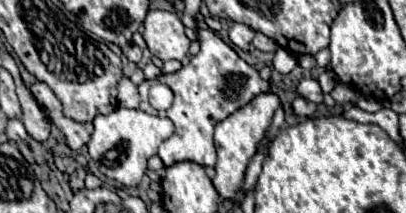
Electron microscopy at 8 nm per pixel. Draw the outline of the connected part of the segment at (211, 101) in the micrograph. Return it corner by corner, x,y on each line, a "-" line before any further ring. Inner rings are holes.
199,28
199,32
201,32
201,50
197,56
189,60
187,66
183,66
173,74
161,74
155,80
145,80
139,86
141,110
147,114
165,116
175,124
175,132
159,146
159,158
163,160
165,166
173,166
183,160
191,160
201,166
215,166
217,160
215,144
213,144
215,124
219,120
225,120
229,114
243,108
245,104
249,104
257,94
271,90
269,82
261,80
259,72
253,66
245,64
235,54
235,50
229,48
213,30
-
157,82
167,84
175,94
171,108
165,112
159,112
149,104
149,96
147,96
149,88

